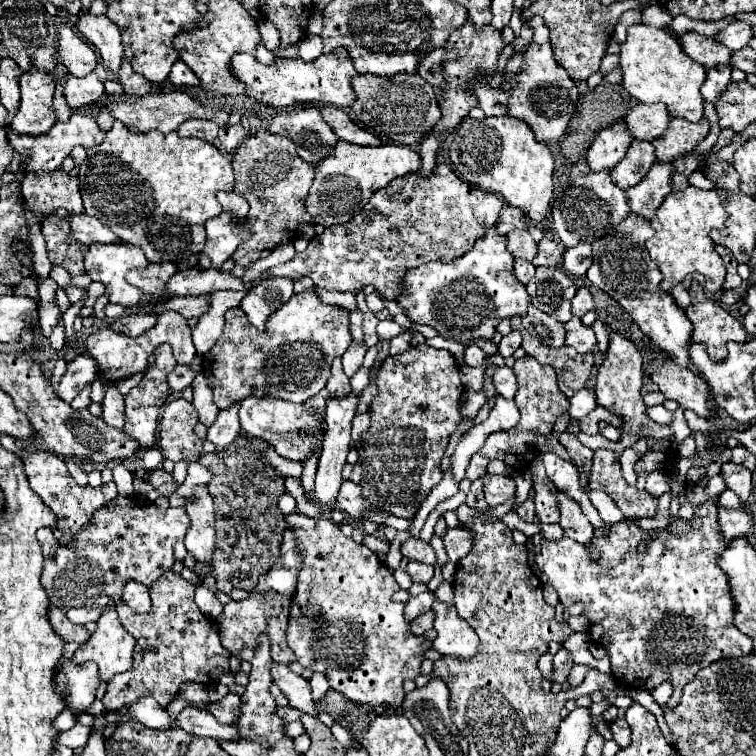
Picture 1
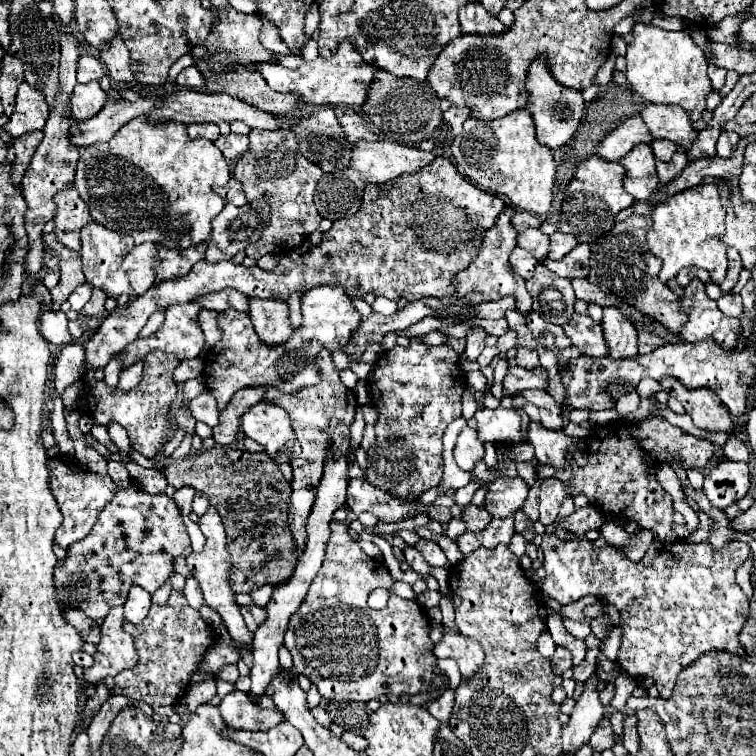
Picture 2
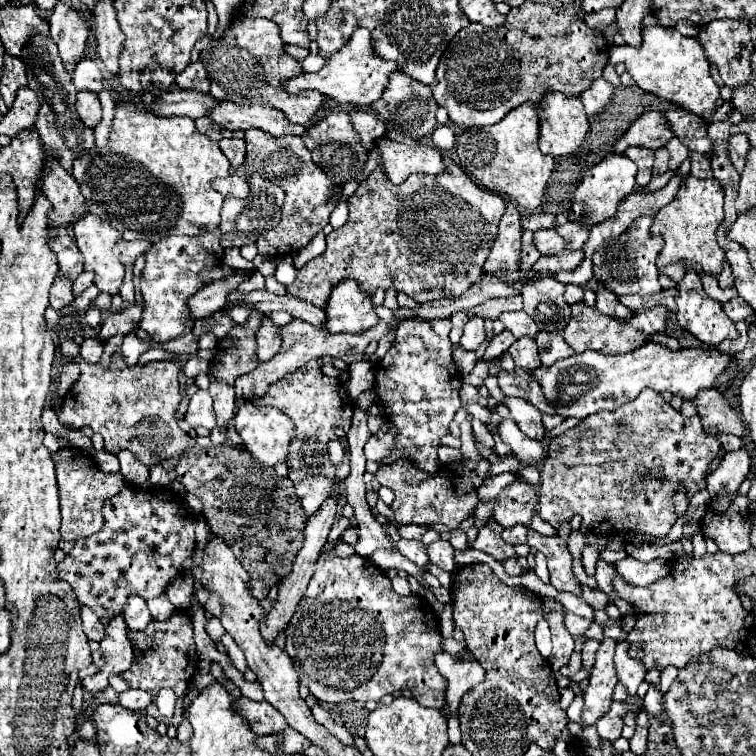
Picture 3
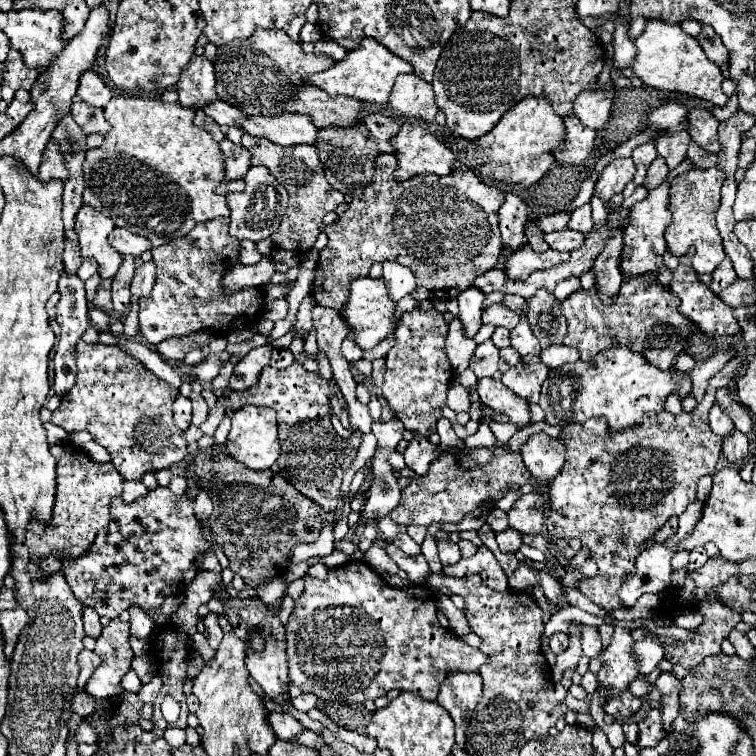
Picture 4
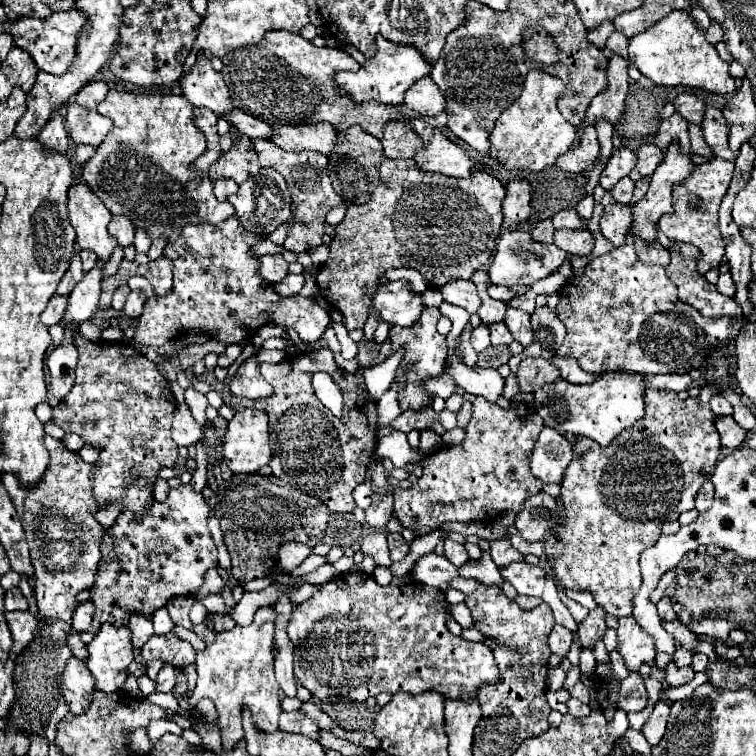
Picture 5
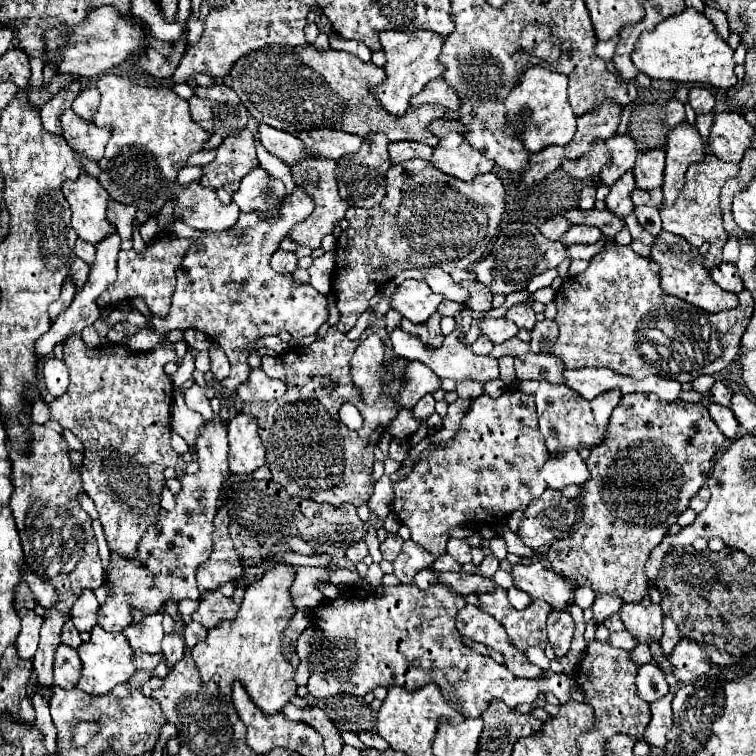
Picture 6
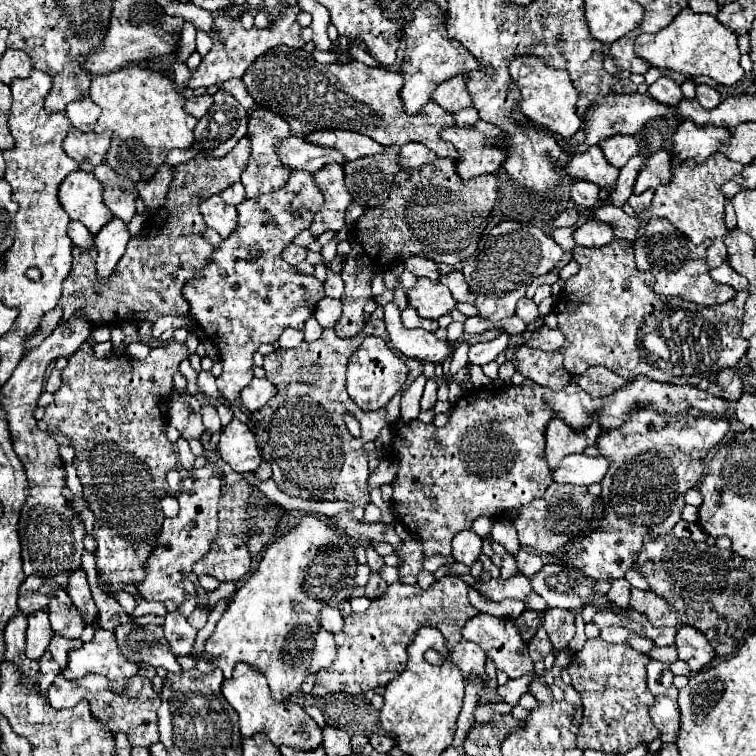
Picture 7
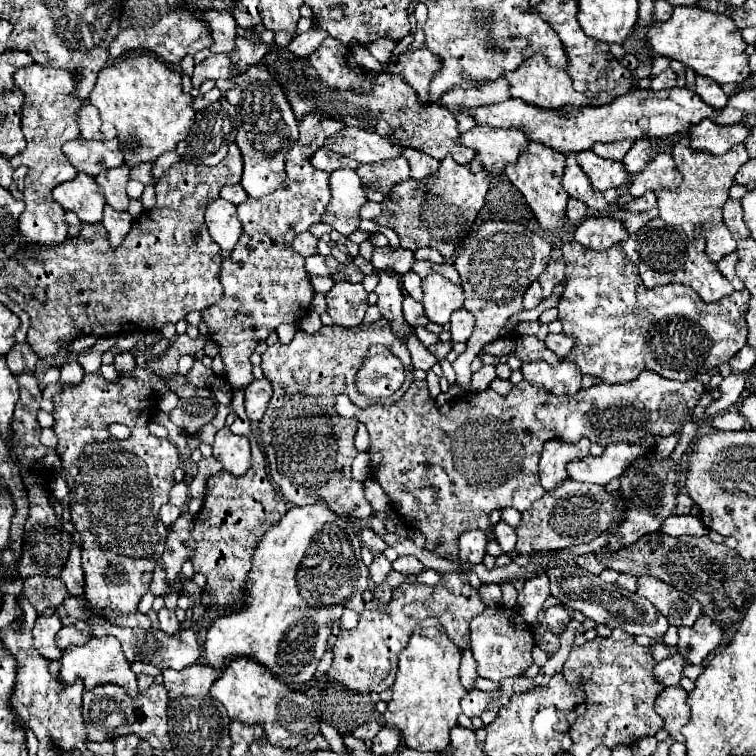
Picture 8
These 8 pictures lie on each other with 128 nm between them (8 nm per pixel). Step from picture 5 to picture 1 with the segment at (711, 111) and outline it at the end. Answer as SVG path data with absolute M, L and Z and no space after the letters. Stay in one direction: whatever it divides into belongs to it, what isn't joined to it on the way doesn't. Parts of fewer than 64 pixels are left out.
M638 104L628 116L626 124L634 138L652 142L666 134L670 128L670 112L664 104Z

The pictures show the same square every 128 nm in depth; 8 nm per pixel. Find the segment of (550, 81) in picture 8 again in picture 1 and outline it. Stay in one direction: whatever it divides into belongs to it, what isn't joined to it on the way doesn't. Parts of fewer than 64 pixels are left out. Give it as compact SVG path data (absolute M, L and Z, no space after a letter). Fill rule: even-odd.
M466 116L448 144L448 164L456 176L470 186L500 194L508 206L520 208L528 216L528 228L542 222L554 190L554 156L546 144L538 142L532 128L512 116L470 118ZM500 142L500 150L498 150Z

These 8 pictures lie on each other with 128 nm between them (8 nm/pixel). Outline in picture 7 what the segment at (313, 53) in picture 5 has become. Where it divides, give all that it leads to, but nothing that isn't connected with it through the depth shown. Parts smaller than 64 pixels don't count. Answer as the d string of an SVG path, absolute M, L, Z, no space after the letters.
M276 46L264 52L252 68L242 76L252 98L284 114L288 118L292 132L302 136L312 130L324 128L346 128L352 132L368 134L376 138L382 146L404 146L408 142L422 142L437 157L448 157L456 160L458 153L450 142L444 142L440 132L454 126L454 116L446 112L436 102L428 102L418 114L410 116L404 110L400 90L404 86L404 74L392 70L370 68L362 62L334 62L320 64L312 58L310 52L302 48Z

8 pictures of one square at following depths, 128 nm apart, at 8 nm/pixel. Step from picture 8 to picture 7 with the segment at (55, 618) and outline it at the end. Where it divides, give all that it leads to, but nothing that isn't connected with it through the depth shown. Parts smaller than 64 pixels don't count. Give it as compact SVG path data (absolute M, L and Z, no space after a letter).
M36 612L28 616L28 630L26 630L26 656L30 660L40 660L42 654L48 650L48 644L54 636L46 612Z

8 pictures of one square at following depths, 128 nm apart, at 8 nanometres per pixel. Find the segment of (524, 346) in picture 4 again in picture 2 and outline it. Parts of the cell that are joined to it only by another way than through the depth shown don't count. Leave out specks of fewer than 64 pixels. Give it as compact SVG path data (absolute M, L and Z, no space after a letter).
M516 346L516 362L518 362L518 366L528 368L528 370L540 366L536 350L530 350L530 348L524 348L524 346Z

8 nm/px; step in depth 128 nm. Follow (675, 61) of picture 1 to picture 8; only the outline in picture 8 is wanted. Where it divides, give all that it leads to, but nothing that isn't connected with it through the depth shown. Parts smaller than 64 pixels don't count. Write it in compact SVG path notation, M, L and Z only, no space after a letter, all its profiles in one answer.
M674 6L672 18L664 22L656 22L646 34L650 46L656 54L668 56L670 60L678 60L684 66L692 68L696 74L710 76L718 84L728 82L744 82L750 74L746 42L742 40L742 30L734 24L734 20L720 12L702 10L696 6Z

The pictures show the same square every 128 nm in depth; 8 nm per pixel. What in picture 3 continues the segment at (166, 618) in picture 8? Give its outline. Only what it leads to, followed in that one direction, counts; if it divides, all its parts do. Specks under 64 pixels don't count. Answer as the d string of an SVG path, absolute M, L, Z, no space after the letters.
M128 690L128 692L122 692L118 696L118 702L128 708L128 710L144 710L150 702L152 702L152 696L146 692L146 690Z

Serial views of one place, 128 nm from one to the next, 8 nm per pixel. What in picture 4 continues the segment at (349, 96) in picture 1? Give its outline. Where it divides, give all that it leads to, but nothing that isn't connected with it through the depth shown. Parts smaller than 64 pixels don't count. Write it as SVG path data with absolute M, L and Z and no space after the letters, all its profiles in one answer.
M364 38L358 50L348 52L344 60L336 62L328 70L308 76L306 82L314 84L314 86L318 86L322 90L326 90L330 98L336 98L336 96L352 96L352 98L358 98L362 102L388 104L396 76L398 74L410 74L410 72L414 72L414 68L412 68L410 62L398 58L388 48L384 48L382 44L378 44L374 38Z

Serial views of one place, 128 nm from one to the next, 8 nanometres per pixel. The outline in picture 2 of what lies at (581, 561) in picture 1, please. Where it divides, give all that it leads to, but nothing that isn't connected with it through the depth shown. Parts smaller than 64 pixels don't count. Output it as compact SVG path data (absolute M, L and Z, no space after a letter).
M554 534L542 536L542 554L544 554L544 568L546 580L542 582L542 592L562 606L580 600L586 594L598 596L604 602L614 604L620 610L620 626L624 630L622 644L618 650L618 666L622 666L632 678L650 676L656 682L660 696L670 696L672 686L676 682L676 674L694 662L700 654L710 650L724 650L730 654L744 654L744 648L738 640L738 634L748 618L750 610L749 600L736 591L736 570L750 558L750 546L746 542L730 542L722 550L716 550L708 542L688 544L684 540L662 544L660 556L650 564L634 564L624 556L624 550L608 546L606 550L598 552L598 560L590 560L590 542L582 540L558 540Z

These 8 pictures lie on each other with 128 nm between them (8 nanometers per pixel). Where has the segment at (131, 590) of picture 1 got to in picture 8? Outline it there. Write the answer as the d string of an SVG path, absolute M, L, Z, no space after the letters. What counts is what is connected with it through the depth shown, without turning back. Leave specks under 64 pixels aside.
M86 616L86 624L88 624L92 636L116 636L122 644L122 650L124 650L124 656L128 658L128 662L140 660L140 662L154 664L160 670L166 670L166 668L182 670L192 664L198 664L198 660L200 660L200 646L196 642L196 634L190 628L182 630L176 636L170 636L170 634L164 634L162 630L154 630L154 628L152 630L120 628L110 622L104 622L104 618L100 618L100 616Z

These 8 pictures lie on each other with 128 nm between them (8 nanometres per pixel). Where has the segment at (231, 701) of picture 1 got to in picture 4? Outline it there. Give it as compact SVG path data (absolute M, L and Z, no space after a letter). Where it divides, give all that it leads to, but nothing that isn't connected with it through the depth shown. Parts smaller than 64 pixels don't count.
M272 712L272 728L276 730L276 738L280 740L292 740L294 736L304 732L304 726L288 712Z

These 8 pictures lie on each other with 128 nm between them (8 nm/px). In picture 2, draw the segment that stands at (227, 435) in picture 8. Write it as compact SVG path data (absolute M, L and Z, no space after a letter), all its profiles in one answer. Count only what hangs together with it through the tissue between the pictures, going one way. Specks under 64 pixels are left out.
M258 402L240 418L242 432L264 446L266 454L276 462L292 462L300 456L300 444L296 440L288 412L280 406Z

